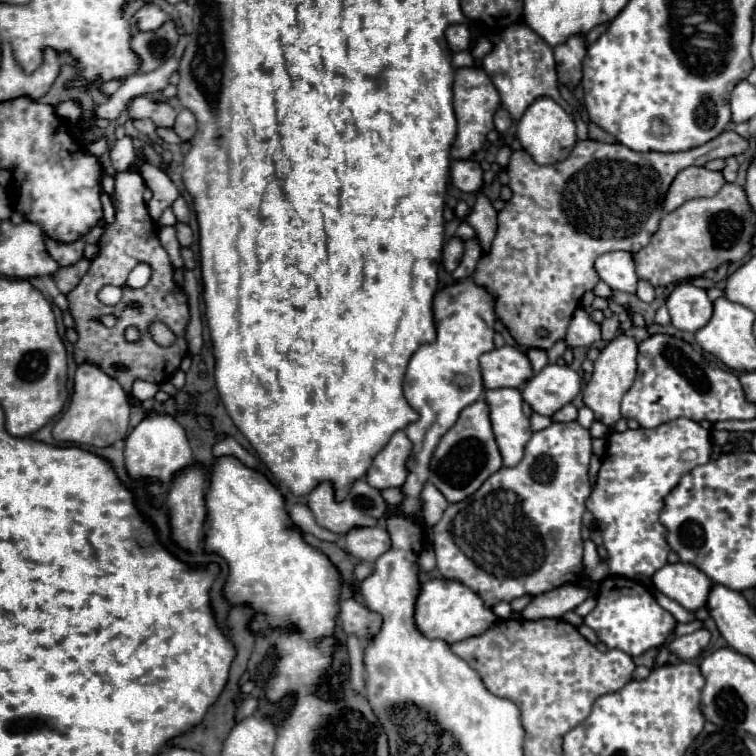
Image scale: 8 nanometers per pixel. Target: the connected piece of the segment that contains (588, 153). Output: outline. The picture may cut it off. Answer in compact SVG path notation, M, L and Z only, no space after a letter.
M725 131L717 139L683 151L683 153L637 153L625 145L599 143L599 141L577 141L573 153L553 165L537 165L529 153L513 151L509 169L509 187L513 197L499 211L499 229L491 249L481 257L473 281L489 287L497 297L495 313L509 329L523 353L529 349L549 351L557 341L565 339L569 321L579 307L585 291L591 291L599 275L595 271L595 259L607 251L641 251L659 227L663 201L675 175L691 165L705 165L713 159L737 157L749 149L749 141L735 131Z

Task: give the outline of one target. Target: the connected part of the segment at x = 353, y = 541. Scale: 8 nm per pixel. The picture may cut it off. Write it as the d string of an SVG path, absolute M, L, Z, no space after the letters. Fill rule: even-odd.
M375 525L375 527L351 527L345 535L345 549L361 561L373 563L389 547L391 547L389 533L379 525Z

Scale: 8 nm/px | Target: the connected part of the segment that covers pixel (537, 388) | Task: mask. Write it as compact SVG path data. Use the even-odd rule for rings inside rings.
M545 365L529 379L521 395L539 415L551 417L581 391L581 377L569 365Z

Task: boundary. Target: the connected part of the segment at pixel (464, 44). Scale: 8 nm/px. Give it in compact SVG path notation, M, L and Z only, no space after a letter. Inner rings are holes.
M467 23L449 25L447 31L445 31L445 37L447 37L449 49L451 49L453 53L457 53L457 51L467 51L469 45L471 45L471 33L469 33Z

